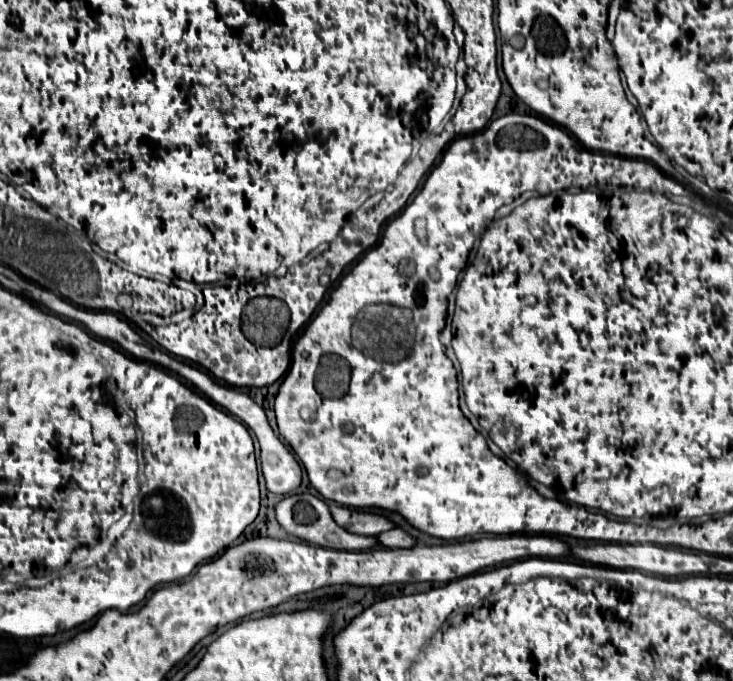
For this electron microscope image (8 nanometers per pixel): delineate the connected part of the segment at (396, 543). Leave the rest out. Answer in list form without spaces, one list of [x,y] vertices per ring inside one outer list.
[[[390,529],[390,531],[384,531],[382,535],[376,535],[376,539],[378,539],[378,543],[382,545],[382,547],[412,547],[412,545],[416,545],[416,539],[414,537],[410,537],[406,531],[402,531],[402,529]]]

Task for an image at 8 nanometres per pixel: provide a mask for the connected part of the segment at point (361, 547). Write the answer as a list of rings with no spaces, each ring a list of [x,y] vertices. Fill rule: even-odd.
[[[292,493],[288,497],[284,497],[280,503],[276,503],[276,519],[282,525],[282,529],[302,541],[308,541],[312,545],[318,547],[328,547],[328,549],[342,549],[342,551],[366,551],[376,547],[376,539],[374,537],[360,537],[360,535],[352,535],[346,529],[340,529],[340,525],[336,525],[332,521],[332,515],[328,513],[328,505],[310,495],[310,493]]]

